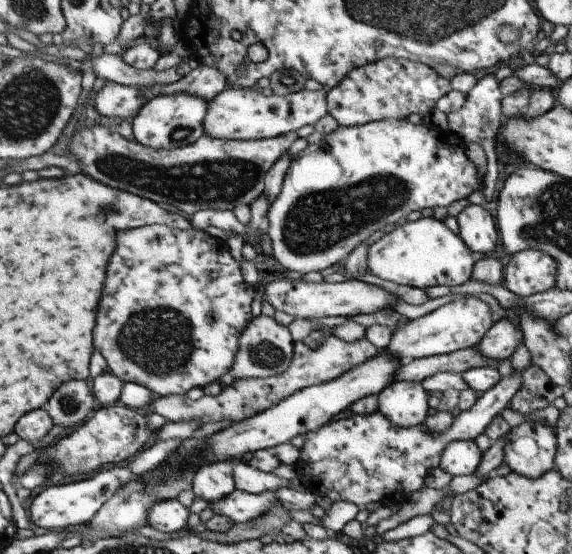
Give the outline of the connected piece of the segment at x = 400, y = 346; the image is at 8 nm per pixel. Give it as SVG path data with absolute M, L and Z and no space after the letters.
M476 297L456 298L418 319L412 319L407 326L395 330L393 340L385 351L393 358L401 358L403 362L451 354L481 344L481 340L487 336L487 332L493 326L495 322L493 323L491 308L485 302Z

